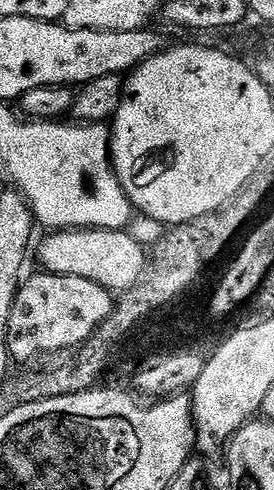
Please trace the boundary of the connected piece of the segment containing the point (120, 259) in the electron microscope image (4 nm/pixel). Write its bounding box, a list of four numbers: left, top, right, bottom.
[39,230,148,294]

